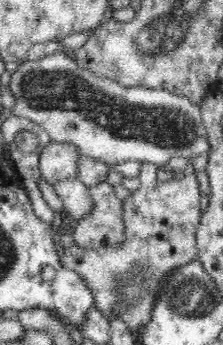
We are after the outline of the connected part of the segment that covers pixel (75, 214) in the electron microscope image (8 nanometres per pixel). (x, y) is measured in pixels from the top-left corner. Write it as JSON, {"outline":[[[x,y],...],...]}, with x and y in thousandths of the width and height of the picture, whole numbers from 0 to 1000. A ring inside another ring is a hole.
{"outline":[[[350,510],[260,522],[251,530],[238,545],[278,580],[283,603],[341,646],[359,643],[368,626],[417,609],[417,583],[404,574],[399,551]]]}

